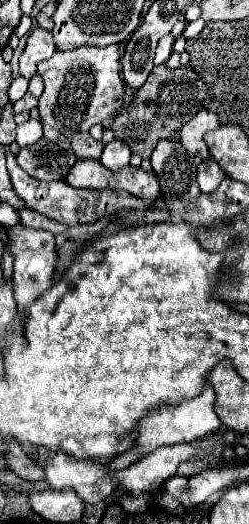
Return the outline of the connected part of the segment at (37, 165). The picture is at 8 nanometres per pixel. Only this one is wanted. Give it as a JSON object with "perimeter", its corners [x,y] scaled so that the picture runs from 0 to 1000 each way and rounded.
{"perimeter":[[[261,260],[229,271],[157,271],[141,279],[84,282],[68,294],[76,321],[149,344],[261,344],[301,309],[309,298]]]}

